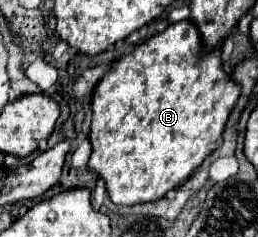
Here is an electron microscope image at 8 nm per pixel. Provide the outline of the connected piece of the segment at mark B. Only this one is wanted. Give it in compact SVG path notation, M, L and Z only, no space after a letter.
M183 20L167 26L131 54L119 58L103 74L91 98L91 158L87 168L105 180L107 194L113 204L133 206L155 202L169 190L177 188L201 162L221 144L221 134L231 108L237 102L239 84L223 72L221 52L203 50L199 30L193 22Z

